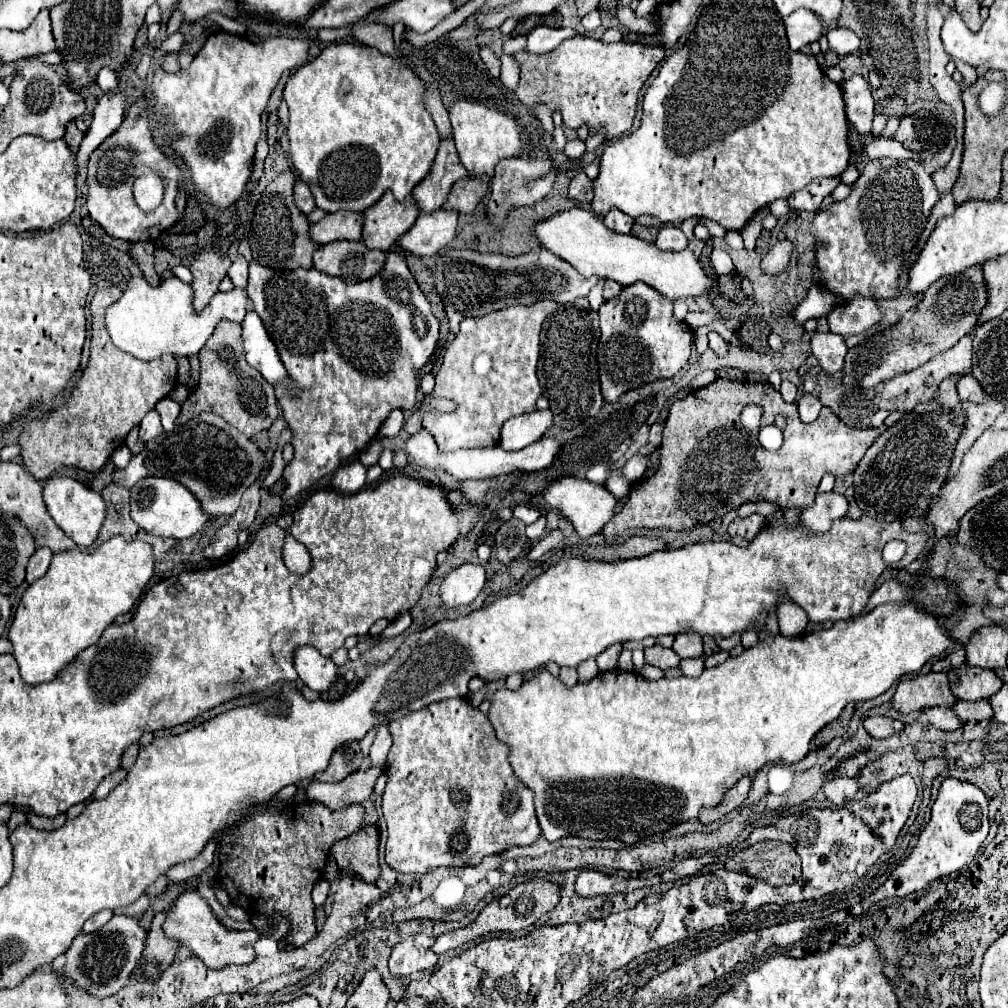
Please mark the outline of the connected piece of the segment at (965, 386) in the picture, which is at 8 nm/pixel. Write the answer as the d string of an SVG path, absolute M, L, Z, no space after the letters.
M966 374L958 380L958 396L960 396L960 400L972 400L972 402L980 402L980 400L988 398L986 392L980 388L980 384L970 374Z

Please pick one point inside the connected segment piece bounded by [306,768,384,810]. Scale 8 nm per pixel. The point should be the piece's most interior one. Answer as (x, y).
(353, 789)

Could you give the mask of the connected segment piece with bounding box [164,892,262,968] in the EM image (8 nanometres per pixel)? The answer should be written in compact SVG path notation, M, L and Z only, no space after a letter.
M184 892L174 902L164 922L166 936L178 940L182 946L188 946L208 968L224 968L228 964L248 964L256 958L254 942L262 938L262 932L252 930L232 930L226 928L212 912L208 902L198 896L198 892Z

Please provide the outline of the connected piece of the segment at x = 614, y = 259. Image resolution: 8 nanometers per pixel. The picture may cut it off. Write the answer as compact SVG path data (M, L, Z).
M584 208L562 210L550 218L540 220L534 226L534 236L546 250L572 264L584 278L590 278L594 274L598 278L616 280L622 286L644 282L670 300L696 298L708 292L712 282L712 276L704 272L700 260L690 248L684 248L680 252L664 252L656 248L656 244L636 238L632 234L626 236L610 232L604 222L594 216L594 212Z

